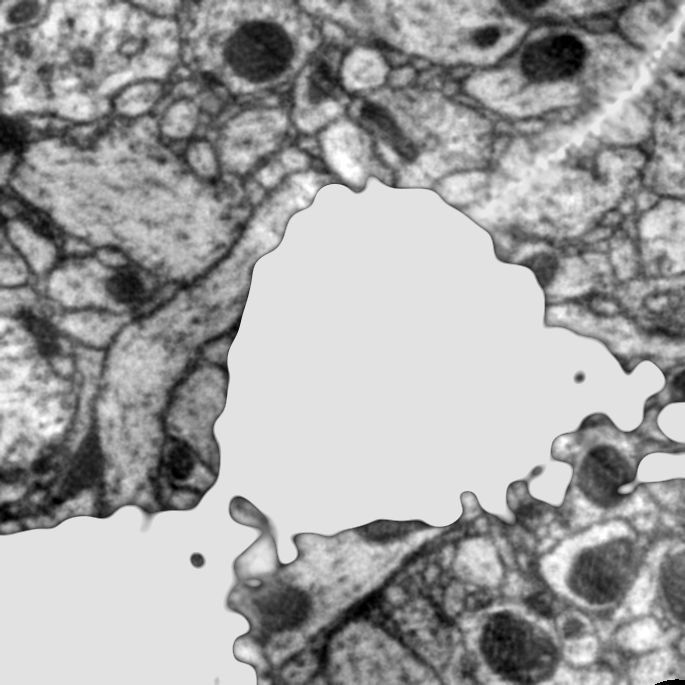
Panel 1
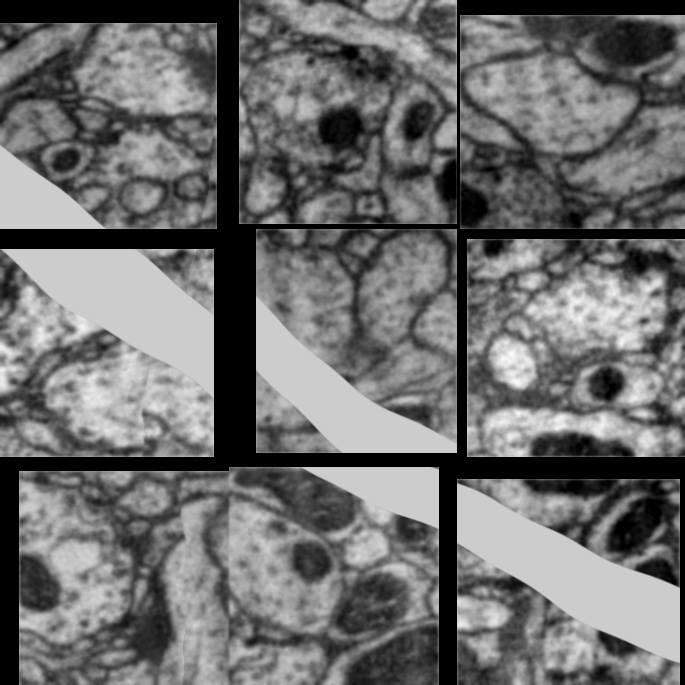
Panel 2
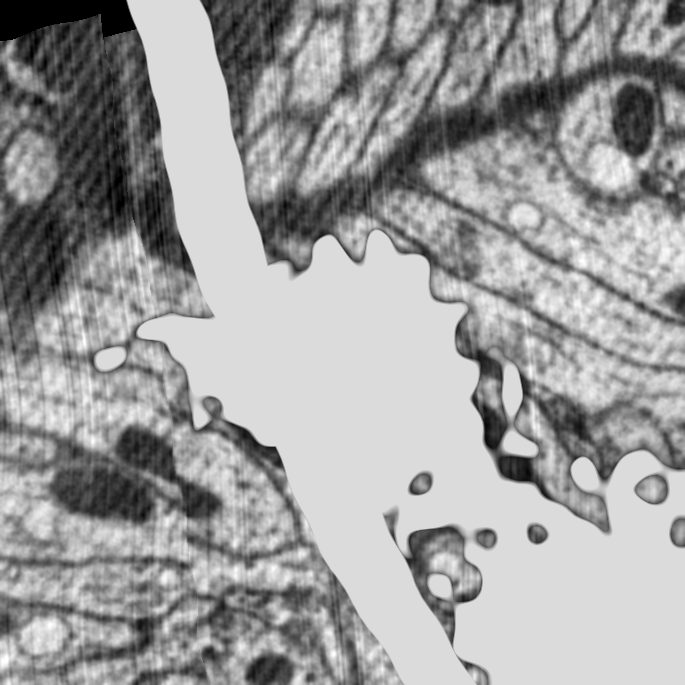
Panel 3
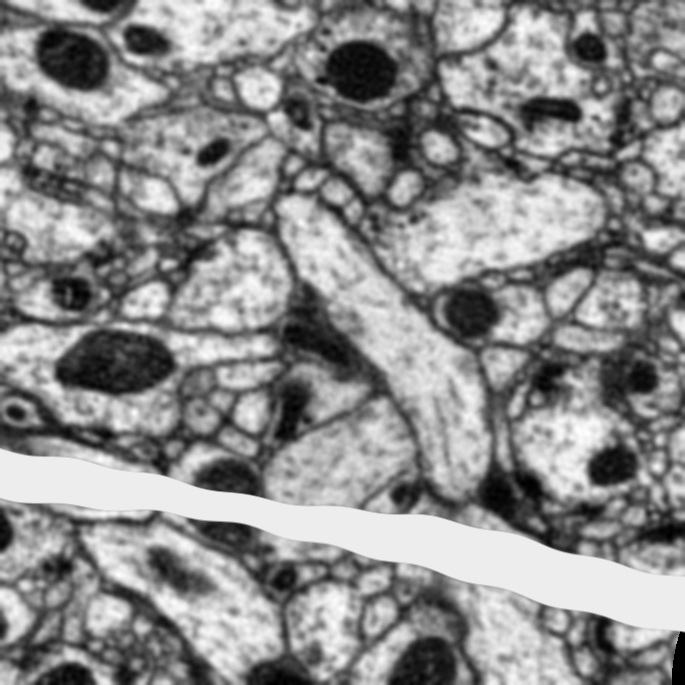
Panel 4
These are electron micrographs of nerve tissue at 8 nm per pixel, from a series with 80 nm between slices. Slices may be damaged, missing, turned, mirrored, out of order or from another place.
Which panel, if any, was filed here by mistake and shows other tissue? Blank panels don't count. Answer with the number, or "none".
3

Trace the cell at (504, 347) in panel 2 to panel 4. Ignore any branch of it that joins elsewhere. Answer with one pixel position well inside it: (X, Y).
(147, 301)

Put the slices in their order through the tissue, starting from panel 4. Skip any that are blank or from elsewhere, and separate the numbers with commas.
4, 1, 2

